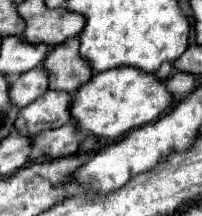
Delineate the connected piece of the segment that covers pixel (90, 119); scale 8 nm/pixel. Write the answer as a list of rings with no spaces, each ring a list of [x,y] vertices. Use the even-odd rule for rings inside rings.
[[[119,68],[119,72],[103,72],[103,76],[93,76],[83,84],[75,92],[71,116],[79,130],[103,138],[121,138],[129,130],[157,120],[171,104],[173,96],[163,78],[157,74],[147,76],[147,72],[135,72],[135,68]]]

